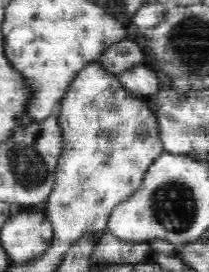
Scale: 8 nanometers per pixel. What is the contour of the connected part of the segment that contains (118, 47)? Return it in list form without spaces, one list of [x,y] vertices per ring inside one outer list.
[[[123,39],[112,44],[98,61],[104,70],[117,76],[122,71],[137,66],[138,63],[147,63],[147,58],[139,44],[130,39]]]

